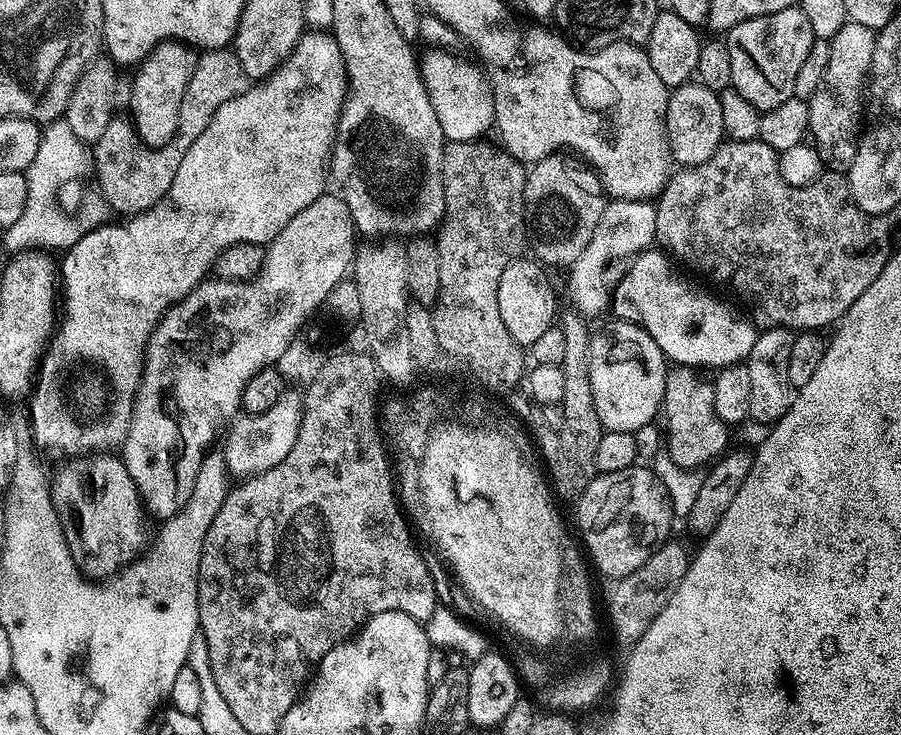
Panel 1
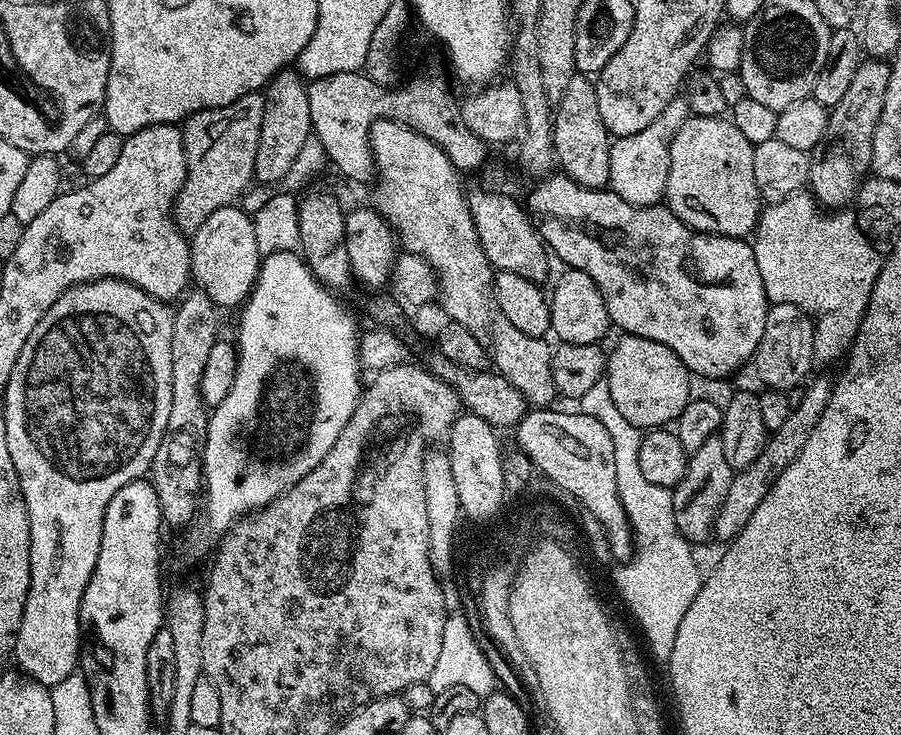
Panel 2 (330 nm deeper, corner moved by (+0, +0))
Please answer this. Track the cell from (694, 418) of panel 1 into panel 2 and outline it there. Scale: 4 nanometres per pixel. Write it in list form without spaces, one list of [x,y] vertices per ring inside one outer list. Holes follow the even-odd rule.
[[[719,435],[707,438],[698,450],[689,455],[685,473],[672,488],[674,522],[678,522],[678,530],[689,542],[709,539],[712,523],[716,520],[722,502],[726,502],[726,490],[730,490],[733,475],[734,470],[730,462],[726,462],[726,450],[722,450]]]

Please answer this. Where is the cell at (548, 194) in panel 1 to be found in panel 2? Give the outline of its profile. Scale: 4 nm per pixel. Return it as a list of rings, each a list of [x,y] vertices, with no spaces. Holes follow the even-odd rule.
[[[577,74],[570,78],[570,86],[566,86],[566,90],[562,94],[562,98],[555,101],[554,115],[552,118],[552,151],[554,160],[557,165],[562,167],[563,175],[569,176],[574,182],[586,186],[587,188],[604,188],[608,182],[608,146],[610,143],[610,133],[606,130],[606,126],[602,122],[602,114],[598,114],[598,94],[596,93],[596,85],[593,77],[588,74]]]

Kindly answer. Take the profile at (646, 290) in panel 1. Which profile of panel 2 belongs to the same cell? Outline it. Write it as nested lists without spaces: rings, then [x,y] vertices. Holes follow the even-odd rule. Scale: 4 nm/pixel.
[[[549,174],[539,181],[540,184],[526,199],[526,208],[535,224],[537,232],[544,239],[545,245],[550,249],[551,255],[561,260],[561,265],[569,268],[577,268],[590,278],[602,292],[602,302],[606,302],[608,319],[613,325],[616,324],[621,329],[621,333],[630,336],[641,336],[650,338],[650,342],[662,342],[688,367],[689,373],[693,377],[709,376],[716,380],[719,376],[728,376],[731,372],[736,372],[744,363],[751,361],[756,355],[758,342],[762,342],[762,330],[766,330],[766,314],[770,303],[767,298],[766,289],[762,284],[762,277],[758,274],[757,259],[753,245],[747,239],[739,236],[710,236],[707,232],[696,232],[690,226],[686,226],[677,216],[672,213],[671,208],[652,204],[648,208],[639,208],[604,188],[587,188],[574,182],[569,176],[563,174]]]

